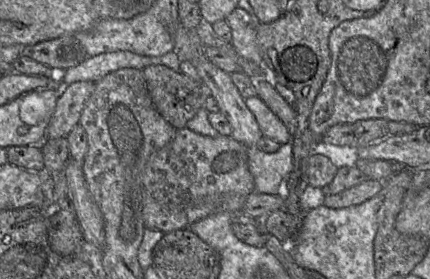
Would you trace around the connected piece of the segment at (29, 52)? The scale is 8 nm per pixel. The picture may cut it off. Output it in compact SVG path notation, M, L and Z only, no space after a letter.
M74 35L27 45L22 56L43 63L56 72L75 67L88 58L83 46Z

